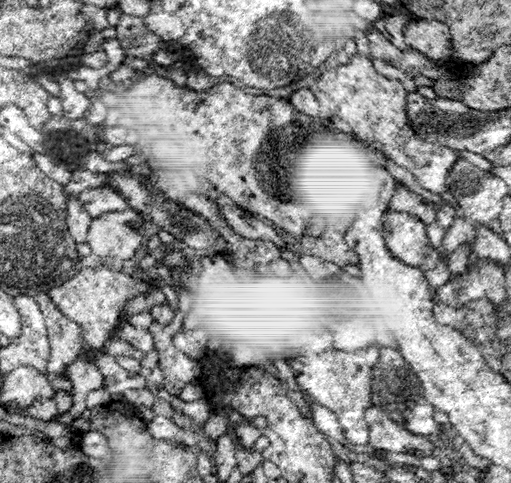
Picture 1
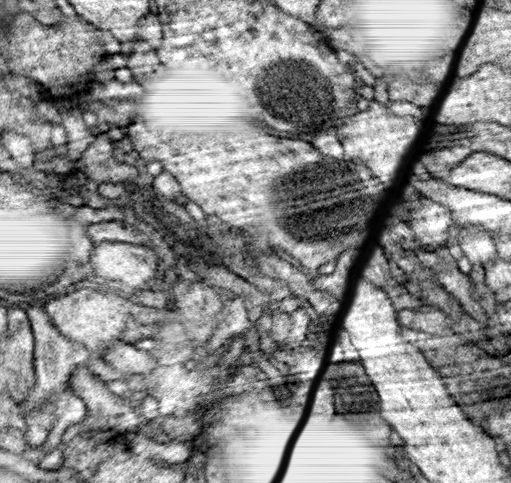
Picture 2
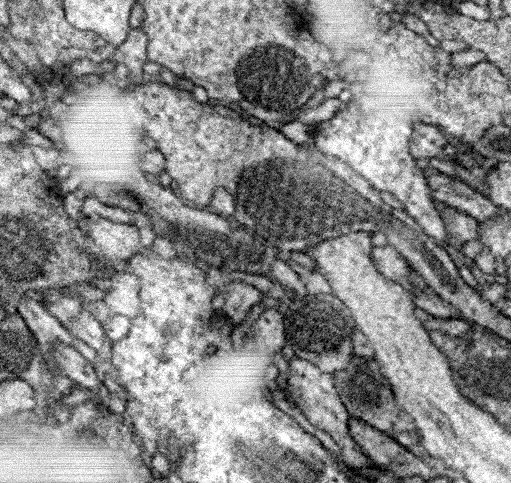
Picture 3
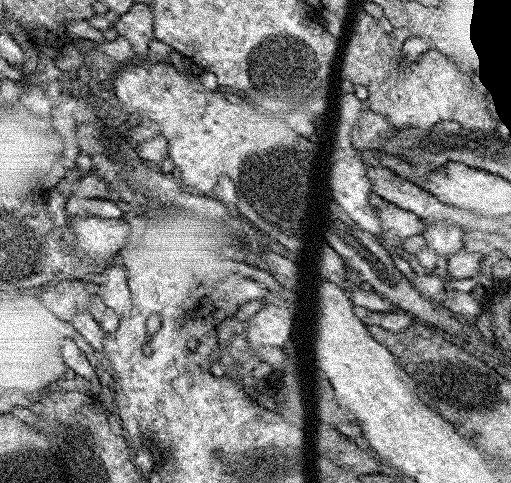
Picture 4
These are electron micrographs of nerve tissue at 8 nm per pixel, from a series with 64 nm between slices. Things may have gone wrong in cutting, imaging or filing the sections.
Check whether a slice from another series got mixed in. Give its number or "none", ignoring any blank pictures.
none

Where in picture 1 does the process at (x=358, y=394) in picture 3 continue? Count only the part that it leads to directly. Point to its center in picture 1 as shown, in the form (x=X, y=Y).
(x=396, y=390)

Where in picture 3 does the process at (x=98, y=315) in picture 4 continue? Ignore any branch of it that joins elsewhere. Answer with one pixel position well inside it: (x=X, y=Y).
(x=101, y=313)

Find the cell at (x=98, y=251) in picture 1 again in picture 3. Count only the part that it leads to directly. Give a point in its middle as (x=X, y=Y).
(x=118, y=242)

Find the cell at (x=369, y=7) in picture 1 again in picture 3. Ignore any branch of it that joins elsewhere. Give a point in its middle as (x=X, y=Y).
(x=355, y=61)

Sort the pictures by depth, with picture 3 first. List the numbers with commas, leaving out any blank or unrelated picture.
3, 4, 2, 1

